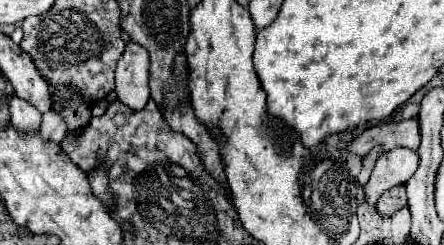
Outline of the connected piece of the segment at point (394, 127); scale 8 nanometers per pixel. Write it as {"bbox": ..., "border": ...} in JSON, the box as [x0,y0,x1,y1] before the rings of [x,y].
{"bbox":[347,118,419,158],"border":[[[415,118],[403,120],[403,122],[383,122],[379,126],[367,128],[363,134],[353,138],[347,144],[349,154],[357,154],[359,158],[365,158],[375,146],[379,146],[379,154],[385,154],[393,148],[419,148],[419,122]]]}

